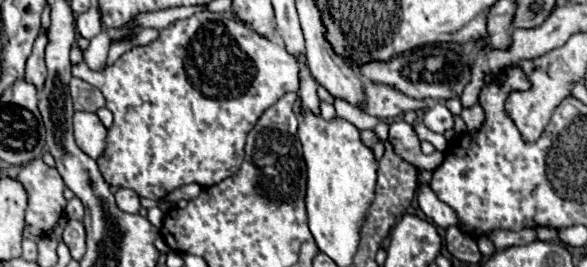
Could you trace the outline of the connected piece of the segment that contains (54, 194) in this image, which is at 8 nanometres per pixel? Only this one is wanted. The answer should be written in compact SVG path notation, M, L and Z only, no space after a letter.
M36 158L20 170L16 180L28 194L26 228L34 236L48 236L66 208L66 198L62 196L66 184L62 176L56 168L46 166L42 158Z

